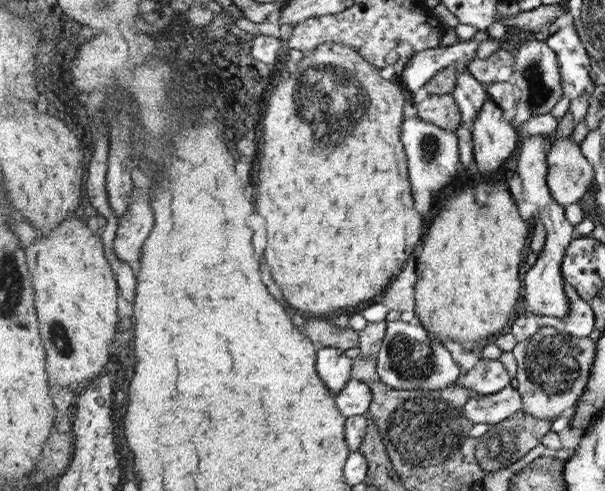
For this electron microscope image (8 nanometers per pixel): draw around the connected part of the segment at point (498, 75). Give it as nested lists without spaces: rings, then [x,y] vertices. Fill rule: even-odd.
[[[498,49],[484,59],[474,58],[470,63],[470,73],[483,86],[492,83],[512,81],[515,56],[505,49]]]

